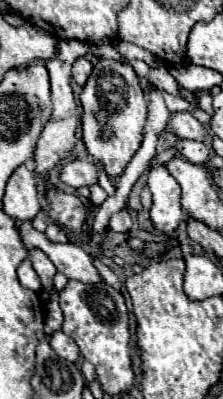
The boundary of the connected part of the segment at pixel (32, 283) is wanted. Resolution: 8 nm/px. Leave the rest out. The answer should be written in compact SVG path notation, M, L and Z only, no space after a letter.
M30 259L22 261L22 265L18 267L18 281L20 281L22 287L26 287L26 289L32 289L32 291L40 291L40 289L42 289L40 279L38 279L38 275L34 273L34 267L32 267L32 261L30 261Z

